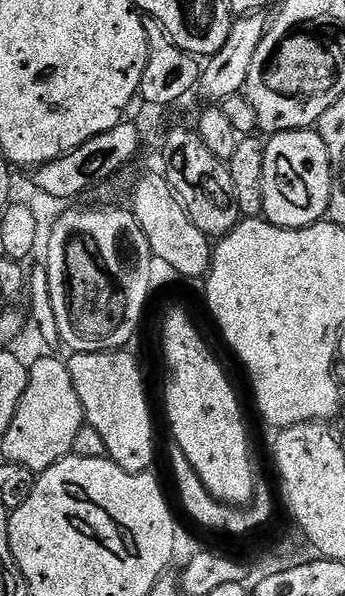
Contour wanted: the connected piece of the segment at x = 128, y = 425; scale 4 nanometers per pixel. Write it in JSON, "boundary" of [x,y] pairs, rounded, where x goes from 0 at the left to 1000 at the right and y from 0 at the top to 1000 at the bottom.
{"boundary":[[[354,584],[310,591],[203,592],[194,612],[252,713],[299,732],[313,768],[357,792],[429,795],[446,787],[455,748],[443,743],[443,701],[432,696],[432,668],[420,663],[420,634],[388,596]]]}

